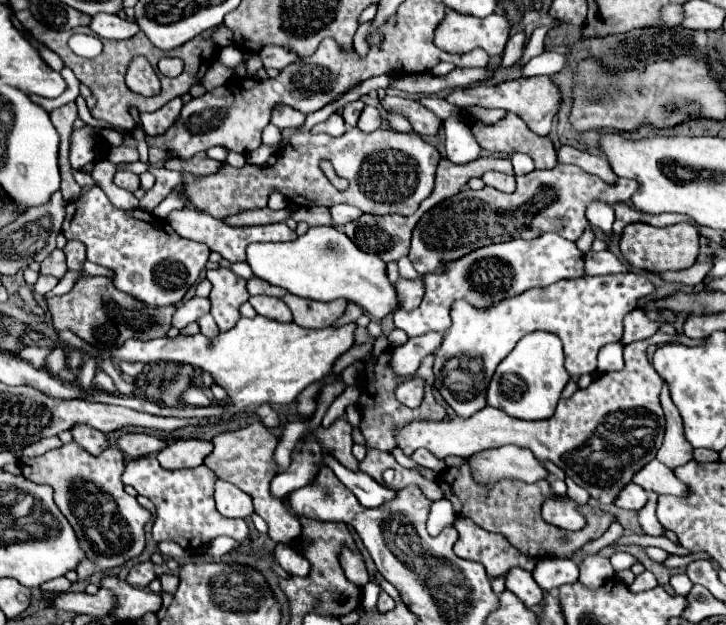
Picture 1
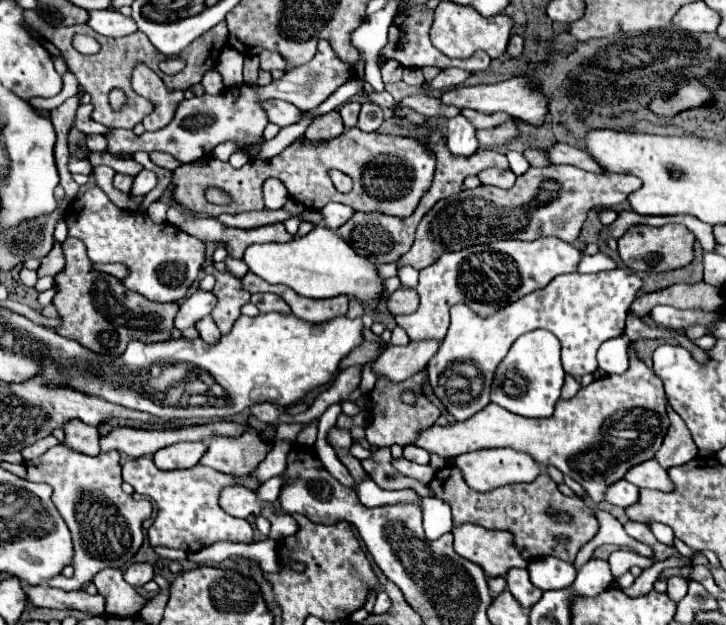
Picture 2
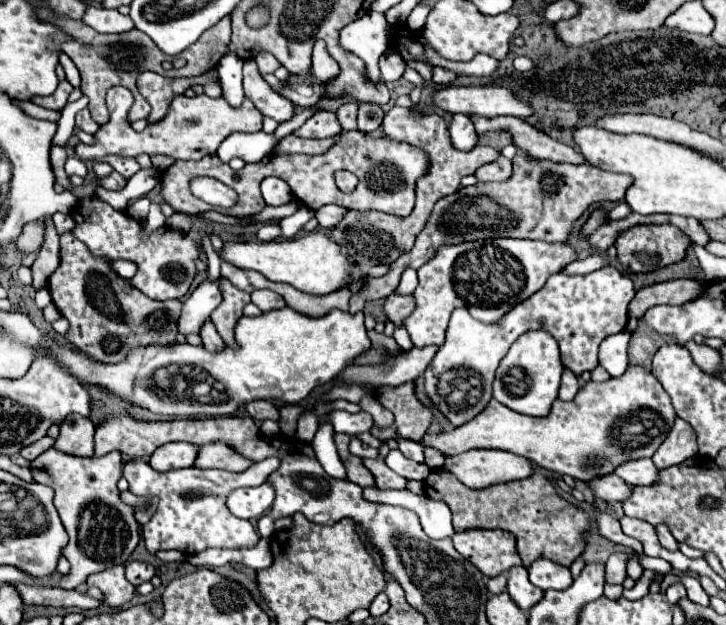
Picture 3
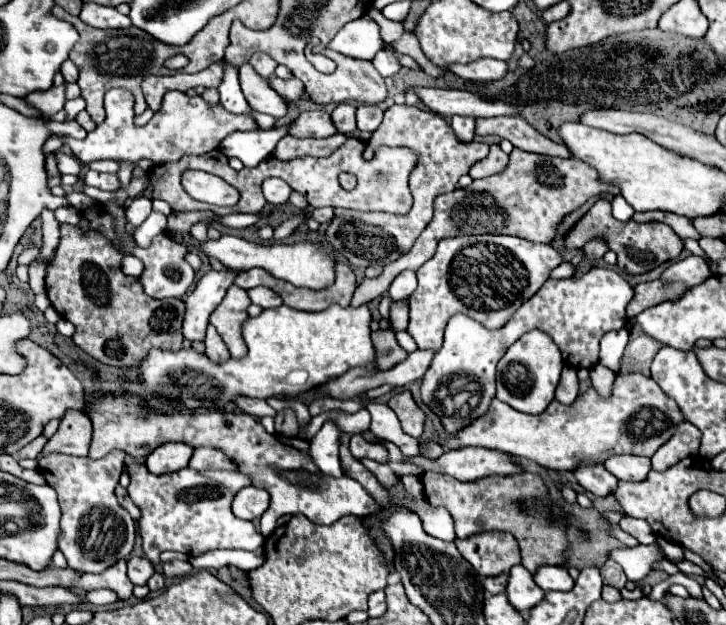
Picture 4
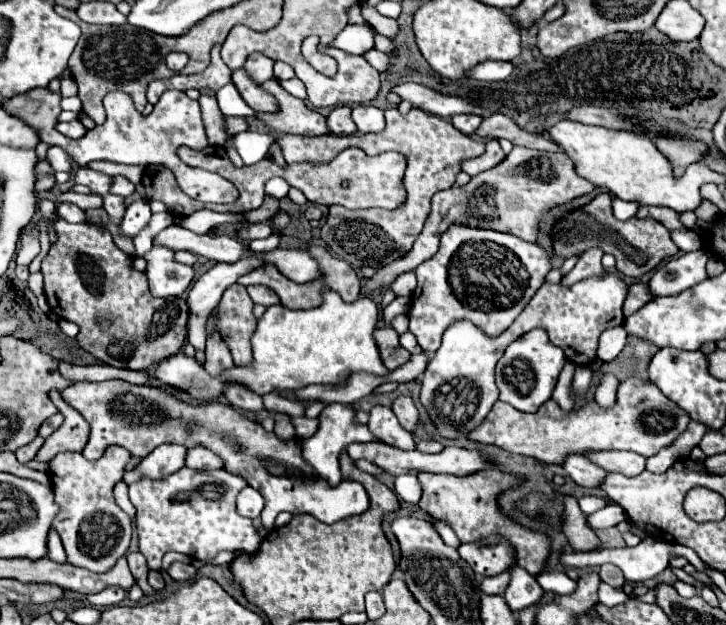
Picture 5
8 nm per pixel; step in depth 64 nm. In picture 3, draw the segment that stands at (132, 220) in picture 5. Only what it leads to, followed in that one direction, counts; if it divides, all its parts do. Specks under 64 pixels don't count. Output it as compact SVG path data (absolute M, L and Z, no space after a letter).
M144 196L144 198L138 198L136 202L132 202L126 212L130 214L130 218L142 222L146 218L146 214L148 214L148 208L150 208L150 200Z

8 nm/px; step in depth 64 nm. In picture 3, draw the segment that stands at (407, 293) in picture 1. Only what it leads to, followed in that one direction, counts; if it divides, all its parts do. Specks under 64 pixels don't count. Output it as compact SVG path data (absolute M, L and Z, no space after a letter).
M390 294L386 298L384 310L388 318L394 322L394 326L404 326L406 316L412 314L414 310L414 298L412 296L400 296L400 294Z

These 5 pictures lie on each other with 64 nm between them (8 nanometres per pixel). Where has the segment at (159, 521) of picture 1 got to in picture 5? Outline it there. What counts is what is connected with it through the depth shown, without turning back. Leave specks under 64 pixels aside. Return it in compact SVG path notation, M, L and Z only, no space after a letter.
M180 468L178 472L170 474L162 482L140 480L130 486L130 502L136 508L136 528L138 528L138 544L140 552L144 554L150 570L160 570L162 556L166 552L182 552L196 560L212 560L222 550L236 550L242 548L244 552L258 550L262 538L256 534L250 518L244 518L236 510L236 496L242 488L246 488L246 480L234 476L226 470L190 470Z

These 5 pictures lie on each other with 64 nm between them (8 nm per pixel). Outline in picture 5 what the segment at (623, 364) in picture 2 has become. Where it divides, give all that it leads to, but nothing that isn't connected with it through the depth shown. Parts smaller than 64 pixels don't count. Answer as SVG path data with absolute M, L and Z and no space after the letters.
M622 326L604 330L600 334L600 342L598 342L598 358L602 362L616 358L620 354L620 350L624 348L624 344L626 344L626 330L622 330Z

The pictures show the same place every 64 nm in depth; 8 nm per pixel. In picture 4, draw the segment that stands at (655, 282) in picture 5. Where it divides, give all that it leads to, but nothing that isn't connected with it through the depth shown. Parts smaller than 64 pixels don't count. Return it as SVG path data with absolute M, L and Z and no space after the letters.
M688 256L684 260L678 260L674 264L670 264L660 280L662 282L682 282L686 286L696 286L700 282L704 282L706 278L710 276L710 270L708 270L708 264L702 256Z

